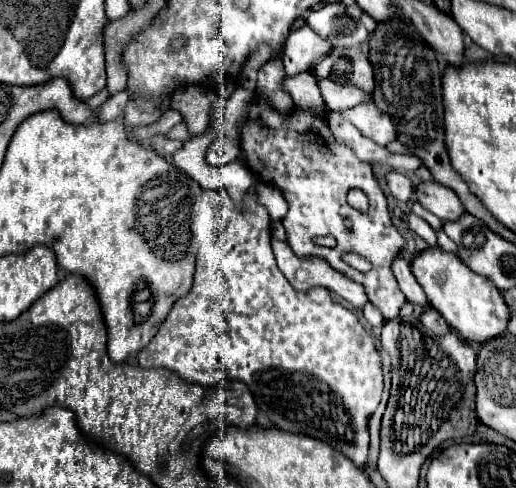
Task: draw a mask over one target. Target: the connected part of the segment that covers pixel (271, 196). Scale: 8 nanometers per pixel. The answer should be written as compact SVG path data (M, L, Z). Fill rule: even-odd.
M269 184L257 186L255 190L257 190L257 194L261 194L261 204L265 204L265 208L269 208L271 220L283 220L289 210L289 206L283 198L283 192L279 192L275 186L269 186Z

